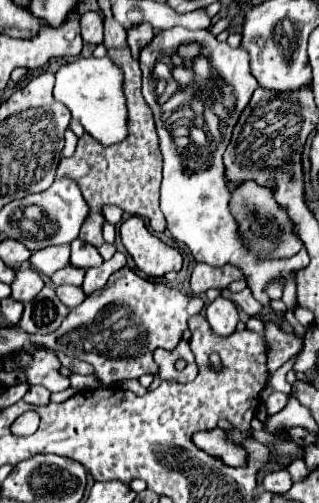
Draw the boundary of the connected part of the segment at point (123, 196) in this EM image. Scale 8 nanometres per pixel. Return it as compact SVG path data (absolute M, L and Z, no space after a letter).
M130 48L124 50L108 50L108 58L114 58L118 66L122 66L124 72L124 94L126 94L126 106L128 106L128 136L114 144L114 146L100 146L100 142L94 142L90 134L84 134L78 140L76 152L70 158L60 158L56 178L70 178L78 184L84 200L90 206L90 214L80 230L80 240L92 244L98 248L104 260L110 260L114 256L114 246L106 244L102 238L102 222L104 222L104 206L114 204L124 208L130 216L140 216L148 224L152 224L152 230L162 232L166 228L166 220L158 208L160 198L160 180L162 180L162 156L158 148L158 136L152 120L152 112L148 104L144 102L140 94L140 82L142 72L138 62L132 58Z

